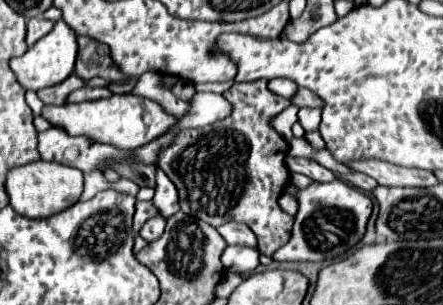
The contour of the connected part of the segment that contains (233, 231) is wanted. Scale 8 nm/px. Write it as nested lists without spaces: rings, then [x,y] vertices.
[[[225,222],[217,230],[228,245],[253,246],[253,248],[257,246],[255,234],[249,230],[249,226],[241,224],[241,222]]]

